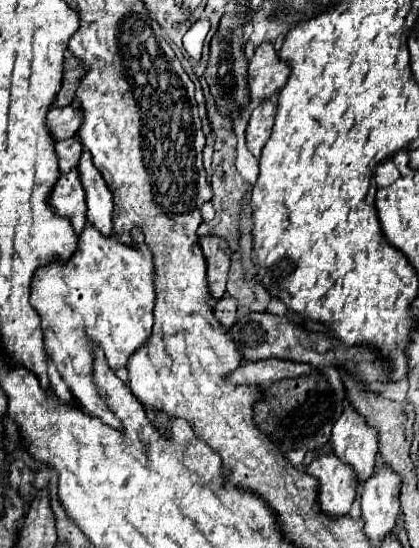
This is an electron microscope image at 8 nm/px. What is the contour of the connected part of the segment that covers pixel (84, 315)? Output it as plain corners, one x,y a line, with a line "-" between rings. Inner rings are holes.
83,151
79,173
87,193
89,223
79,235
75,255
67,263
53,263
35,273
31,305
41,317
47,355
57,365
59,375
67,383
81,411
121,431
121,421
107,409
93,383
95,349
103,349
111,369
121,369
127,367
133,351
147,345
153,329
153,301
157,297
153,254
145,247
141,231
133,233
133,241
139,245
137,249
125,247
113,239
113,197
87,151
-
97,229
101,229
105,237

